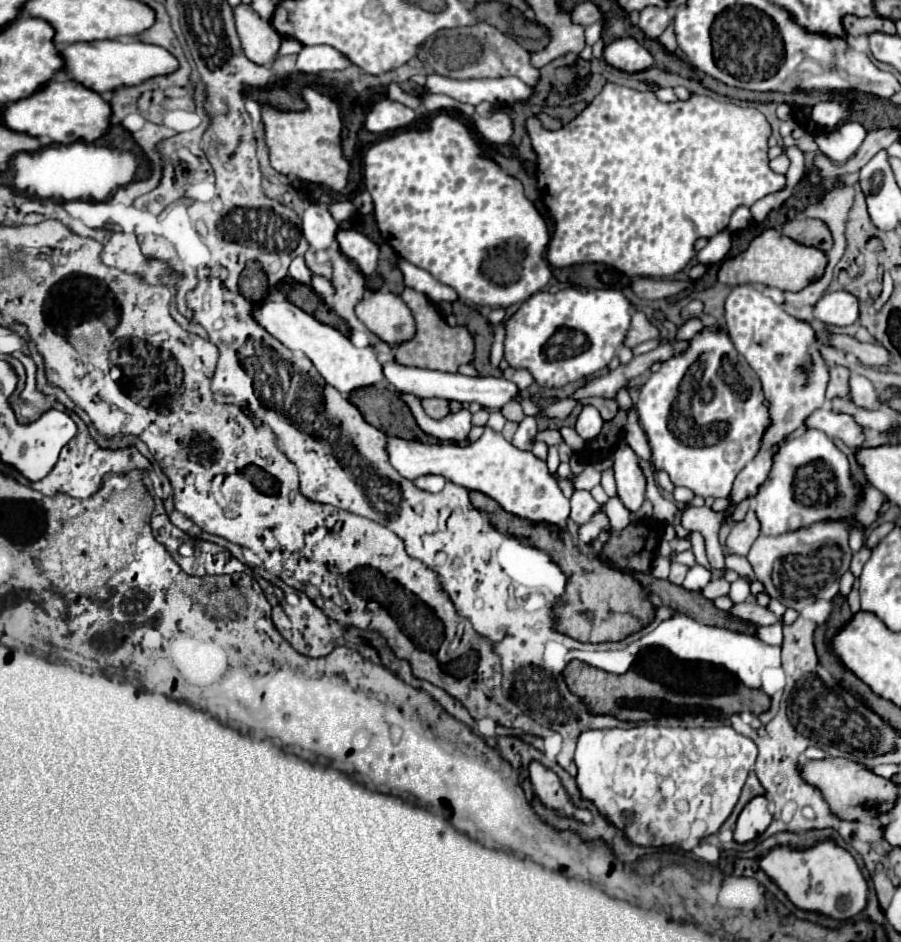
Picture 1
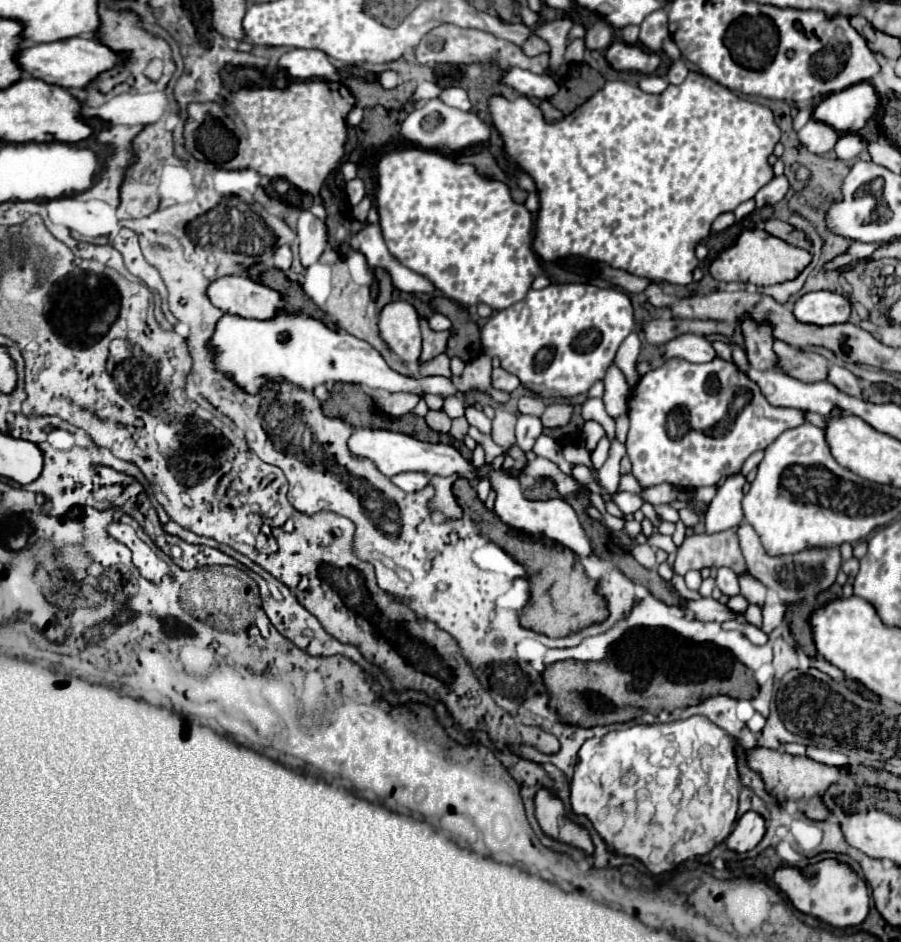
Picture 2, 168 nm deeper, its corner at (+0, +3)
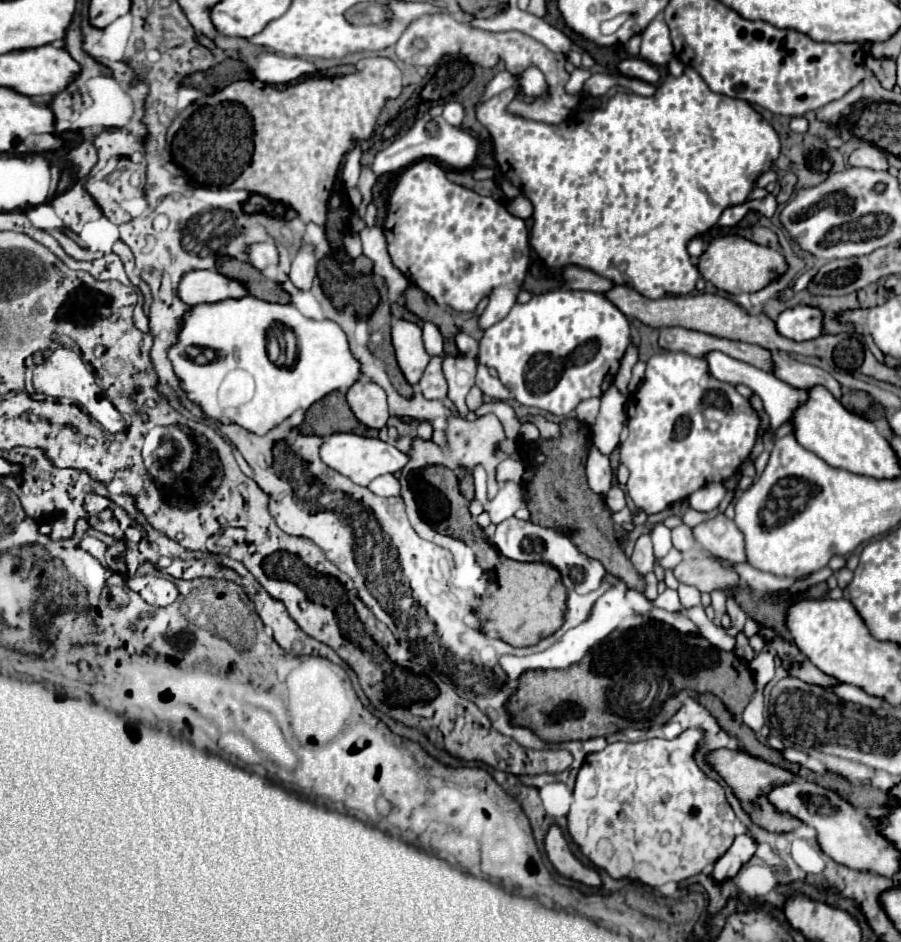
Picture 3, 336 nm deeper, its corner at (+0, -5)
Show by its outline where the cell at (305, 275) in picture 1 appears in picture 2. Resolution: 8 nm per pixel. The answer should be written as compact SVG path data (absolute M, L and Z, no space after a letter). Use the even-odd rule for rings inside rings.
M280 245L274 249L272 253L272 261L274 261L274 267L280 269L280 271L288 271L290 269L290 263L292 263L292 251L288 245Z

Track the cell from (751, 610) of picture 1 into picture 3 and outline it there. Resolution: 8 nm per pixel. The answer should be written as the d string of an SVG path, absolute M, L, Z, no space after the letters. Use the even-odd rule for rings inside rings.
M652 609L652 617L654 619L660 619L668 625L672 625L674 629L678 629L680 633L684 635L698 635L698 627L696 623L692 623L686 615L682 613L670 613L670 611L664 611L664 609Z

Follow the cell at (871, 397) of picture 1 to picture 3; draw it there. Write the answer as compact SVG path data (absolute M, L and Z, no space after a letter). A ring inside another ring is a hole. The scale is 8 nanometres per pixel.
M772 353L772 359L776 363L776 371L774 375L782 381L786 381L788 385L800 387L800 389L810 389L816 385L826 387L836 399L842 397L842 387L840 383L824 369L808 365L808 363L800 363L800 361L786 361L782 359L778 353Z

